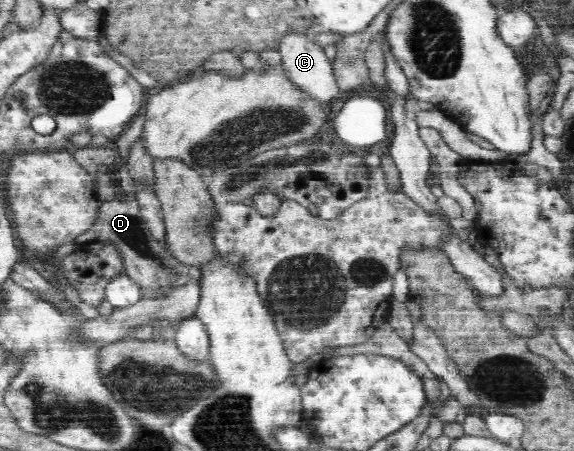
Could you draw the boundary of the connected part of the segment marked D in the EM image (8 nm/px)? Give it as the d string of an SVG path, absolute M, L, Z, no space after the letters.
M132 197L132 201L102 201L100 200L100 209L98 209L98 219L95 221L92 229L90 231L86 231L86 233L82 233L76 239L77 243L84 244L86 242L95 242L98 240L100 243L110 243L114 244L119 251L119 255L122 256L122 261L124 264L123 274L126 276L130 276L142 289L144 292L144 298L158 298L158 294L156 291L162 287L162 285L167 285L167 287L180 287L180 285L186 285L186 283L197 283L199 282L200 276L202 272L200 272L199 267L190 267L185 263L182 263L179 259L176 259L168 250L164 250L164 246L152 236L152 232L150 231L150 227L146 223L145 218L141 214L138 205L136 205L136 201L134 201L134 197Z

